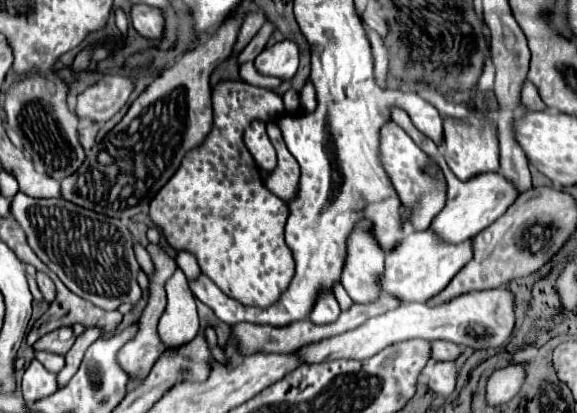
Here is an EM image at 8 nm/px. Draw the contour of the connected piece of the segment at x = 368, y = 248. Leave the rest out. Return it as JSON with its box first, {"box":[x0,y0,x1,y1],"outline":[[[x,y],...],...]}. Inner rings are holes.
{"box":[341,219,385,303],"outline":[[[369,219],[357,221],[347,239],[347,257],[341,273],[341,283],[355,303],[369,303],[379,297],[377,273],[383,269],[385,251],[373,233]]]}

